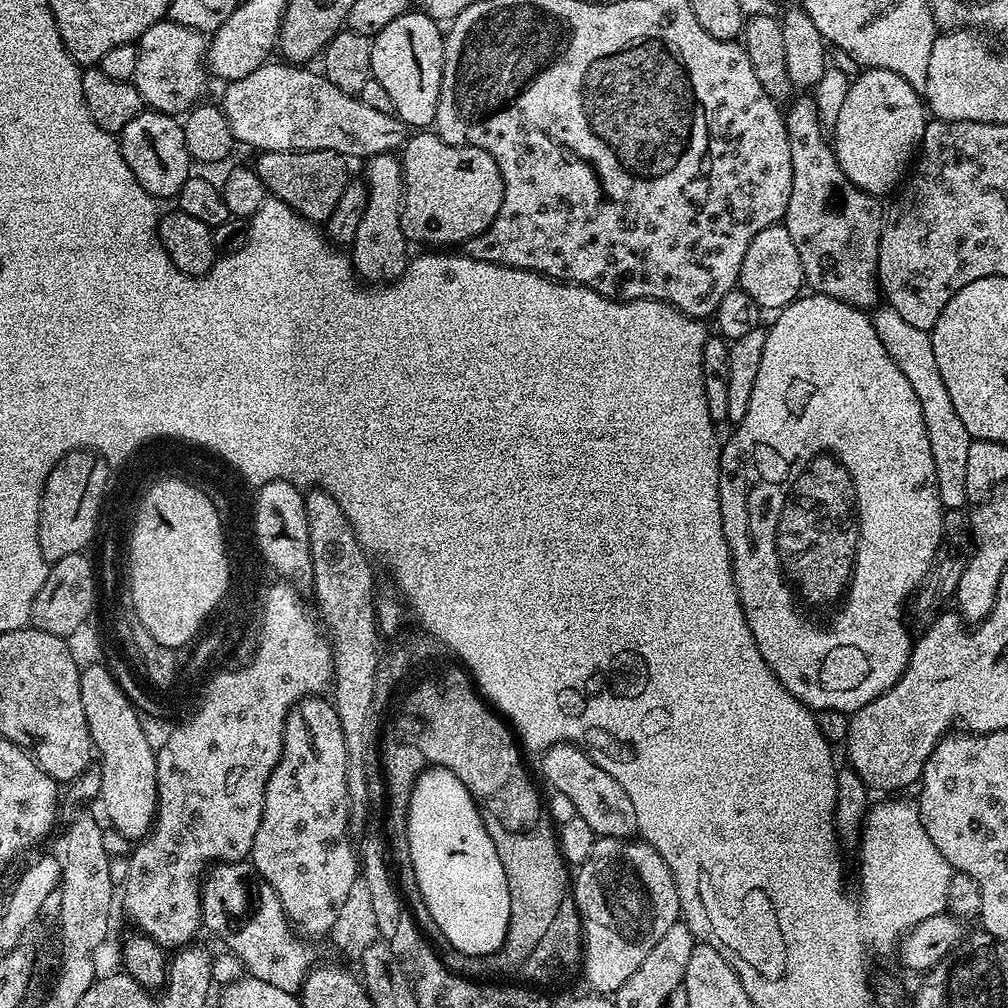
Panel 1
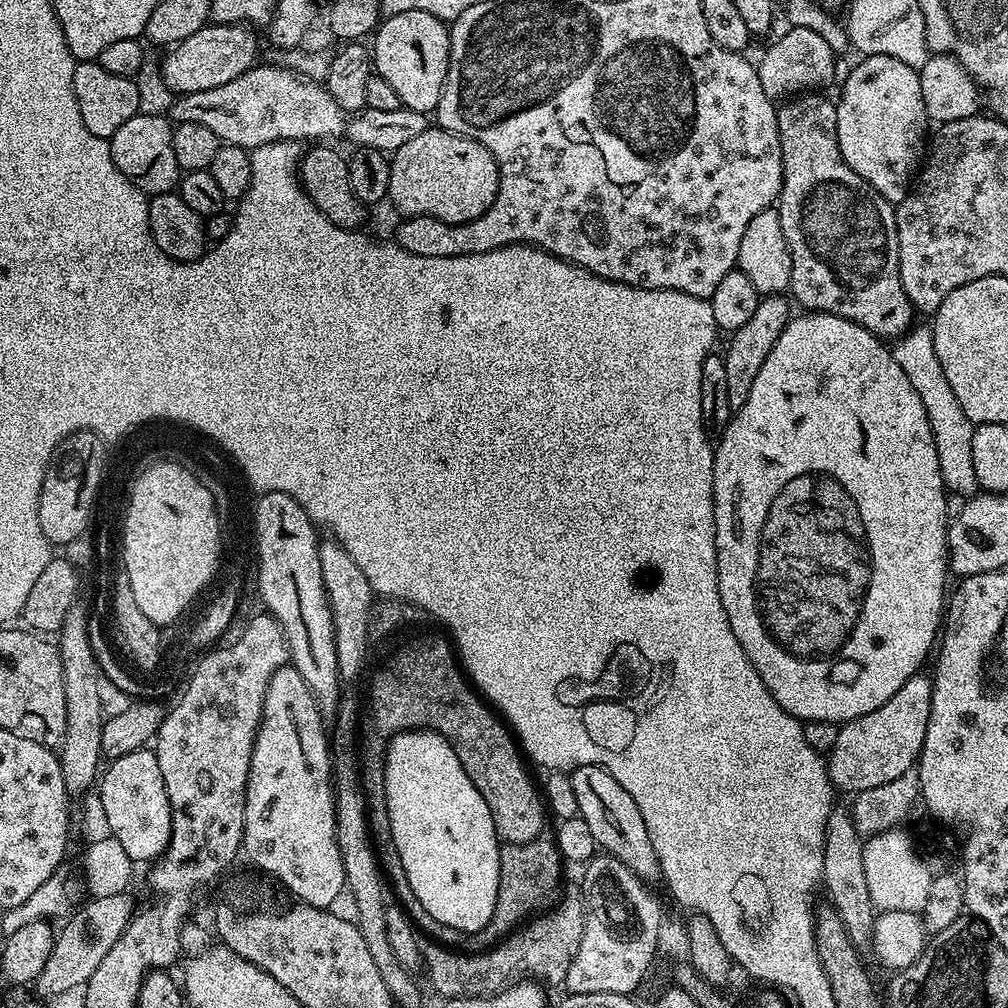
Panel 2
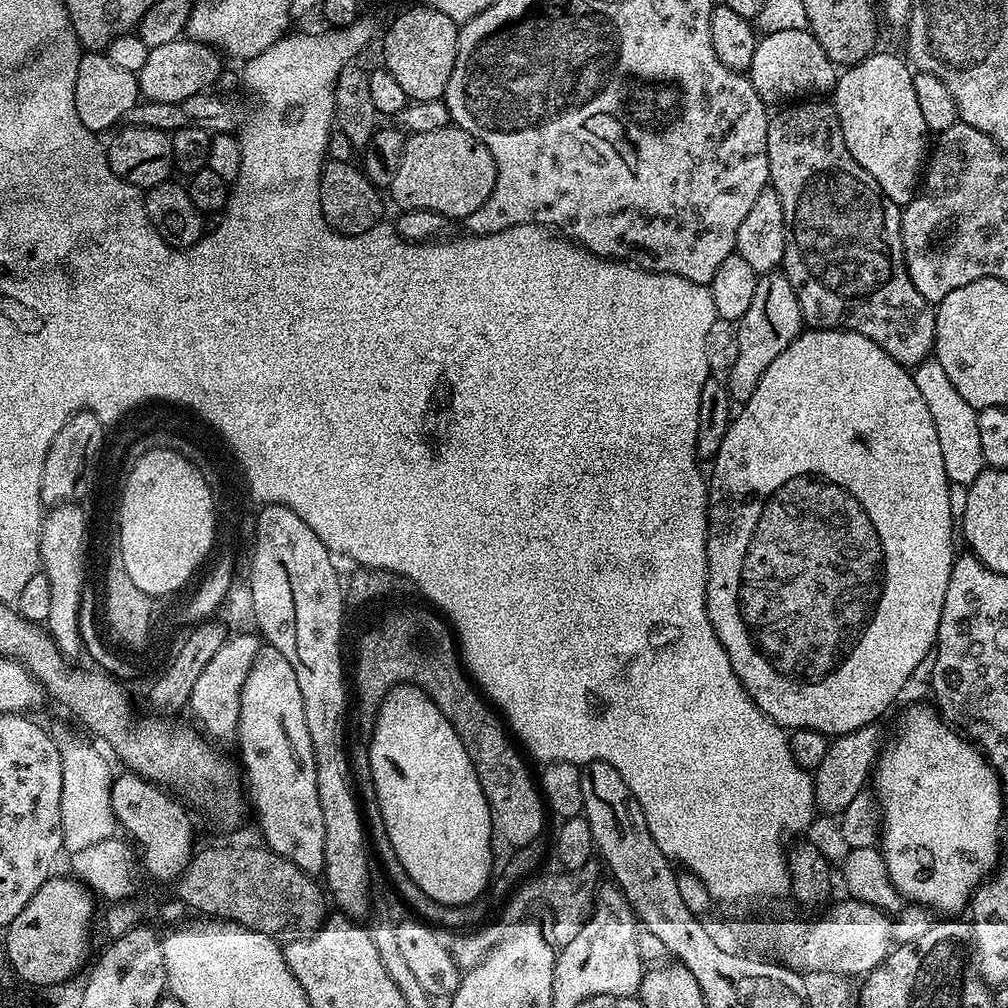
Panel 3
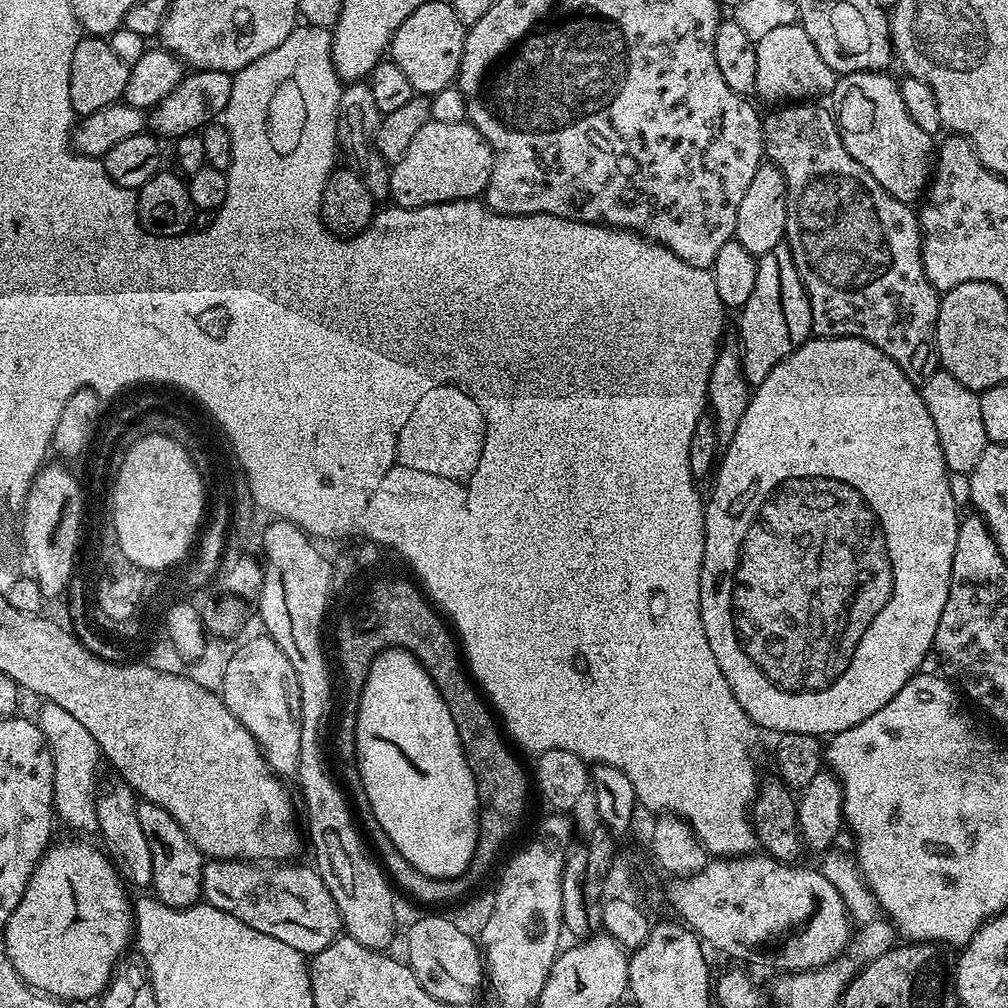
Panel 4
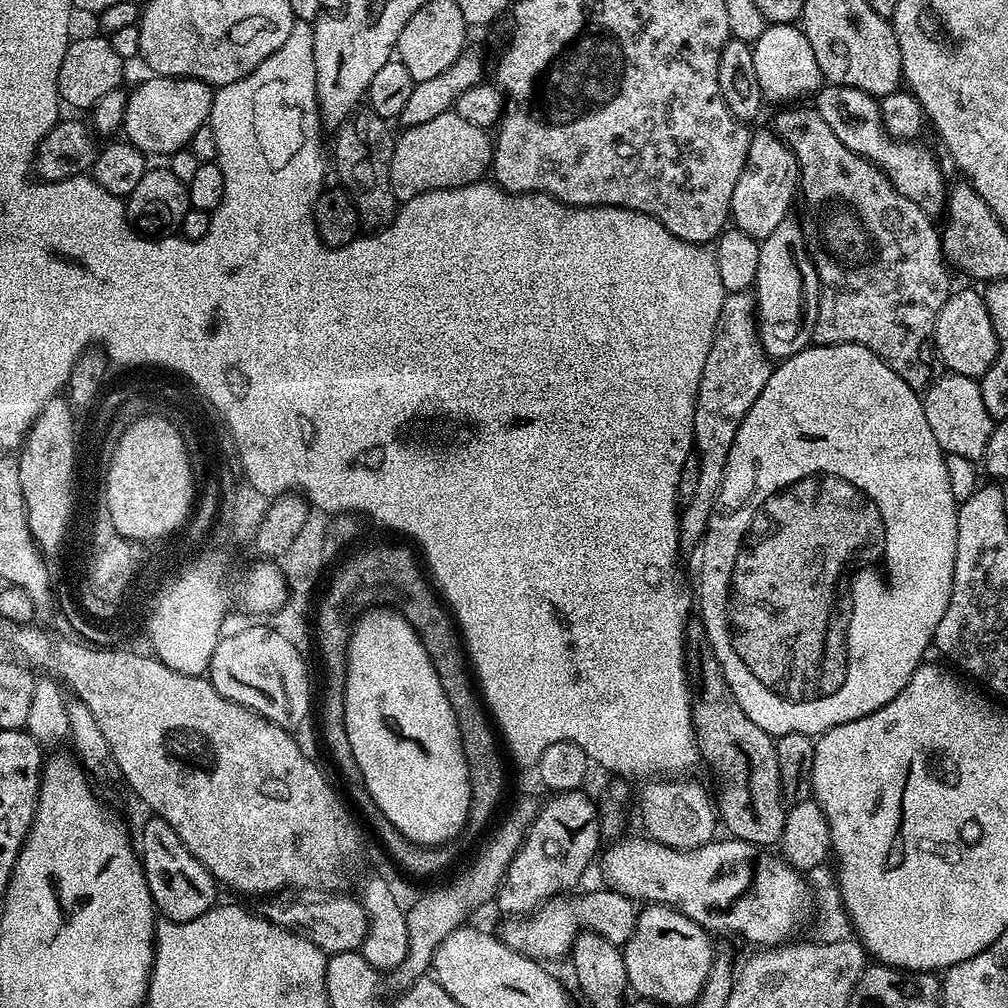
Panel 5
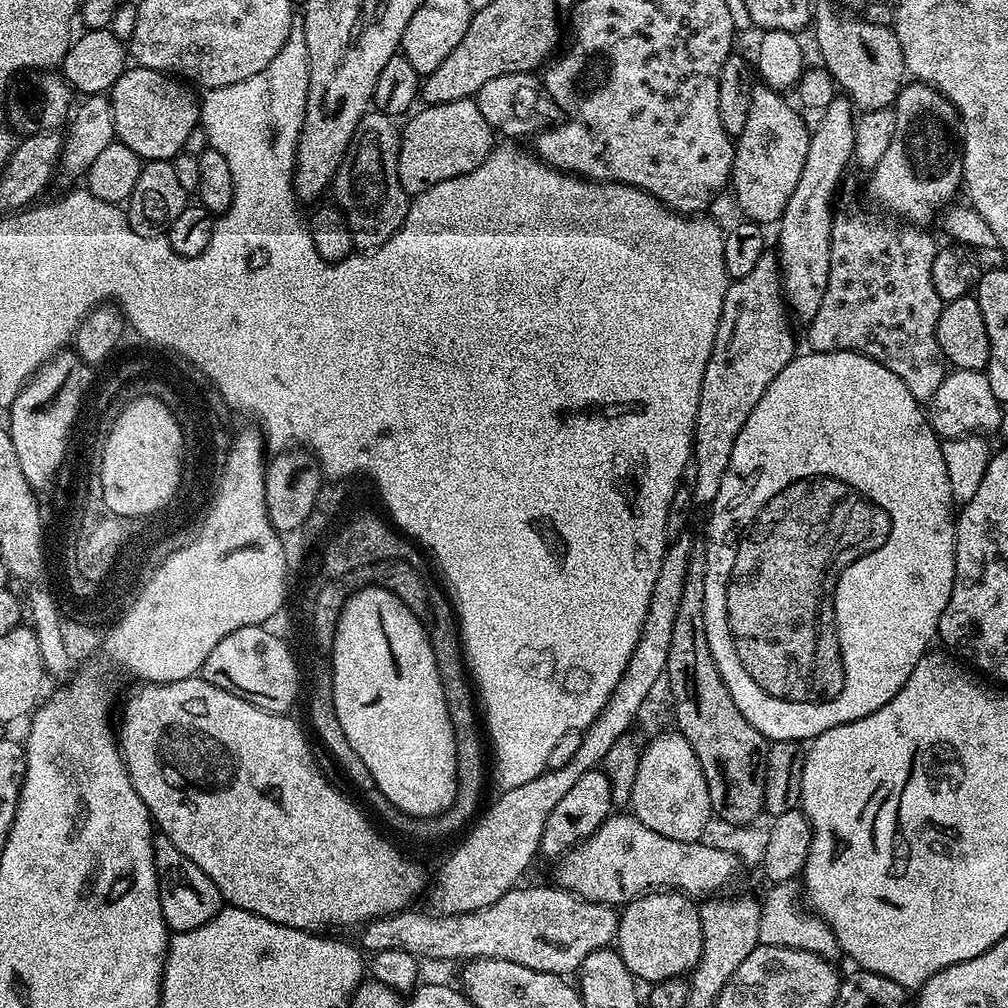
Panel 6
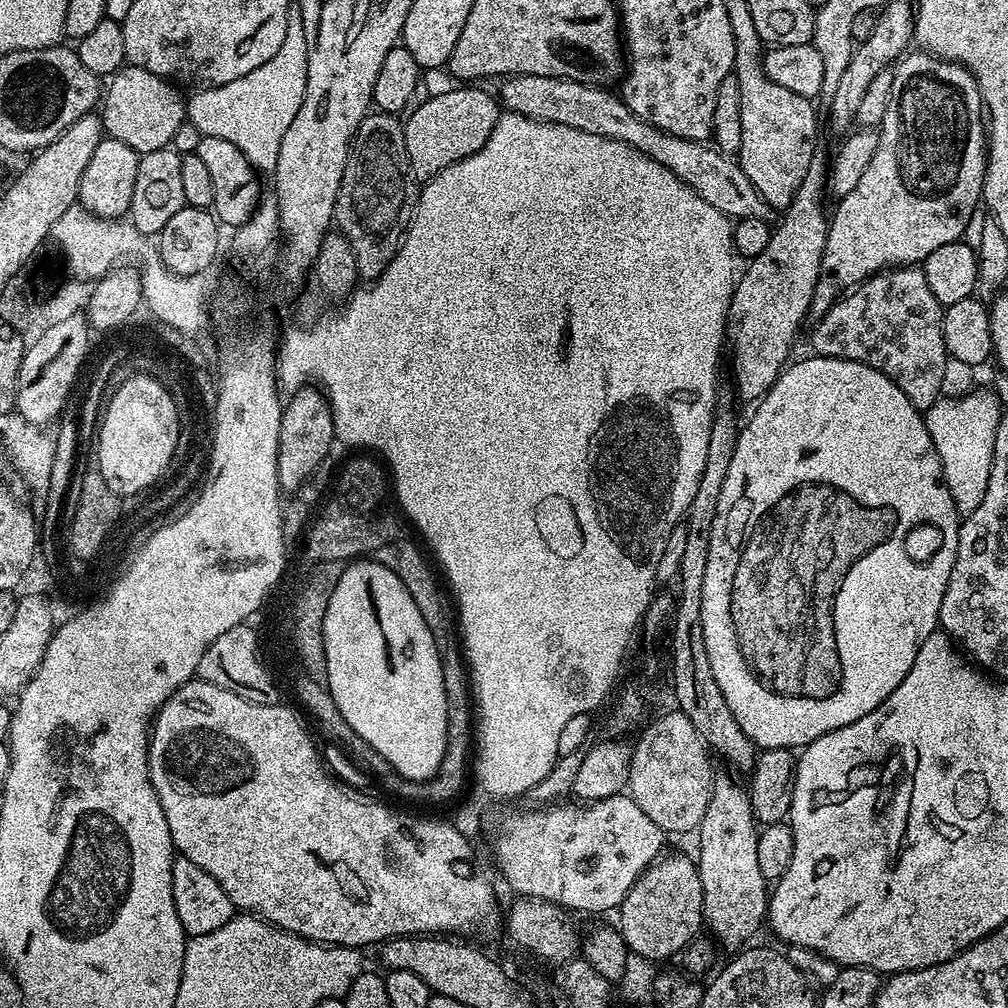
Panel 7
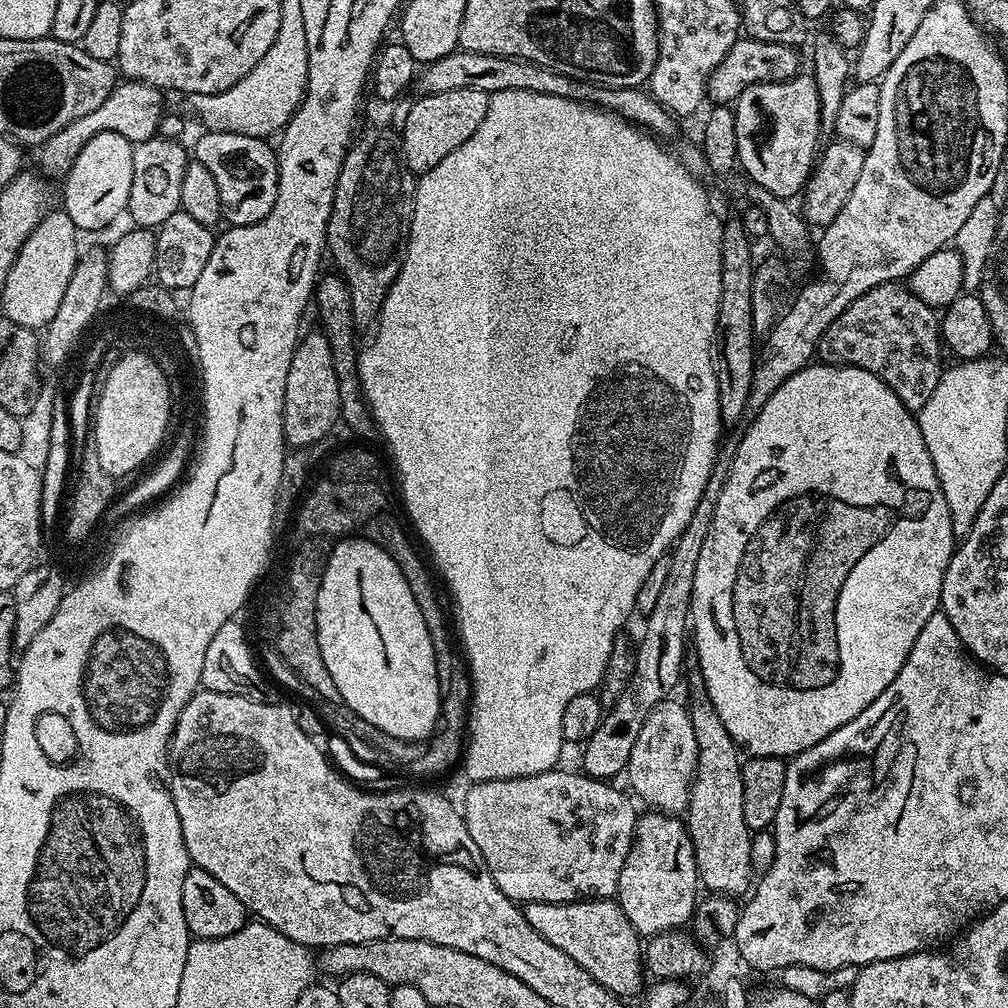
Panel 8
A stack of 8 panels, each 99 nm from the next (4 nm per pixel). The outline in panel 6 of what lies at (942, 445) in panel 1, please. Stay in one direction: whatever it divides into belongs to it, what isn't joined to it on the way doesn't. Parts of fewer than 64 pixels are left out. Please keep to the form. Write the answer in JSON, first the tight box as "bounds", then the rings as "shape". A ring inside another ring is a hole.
{"bounds":[926,368,1002,440],"shape":[[[957,368],[945,375],[934,398],[927,401],[926,415],[937,436],[944,440],[956,440],[959,436],[995,433],[1000,426],[1002,405],[998,398],[994,398],[994,390],[990,390],[987,371]]]}

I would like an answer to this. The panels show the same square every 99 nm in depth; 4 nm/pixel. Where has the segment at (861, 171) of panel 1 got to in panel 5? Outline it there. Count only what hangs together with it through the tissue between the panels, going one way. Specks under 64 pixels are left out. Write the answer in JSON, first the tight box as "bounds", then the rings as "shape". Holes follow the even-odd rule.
{"bounds":[814,84,947,220],"shape":[[[840,84],[823,85],[814,98],[818,109],[827,125],[838,135],[851,152],[875,164],[888,178],[900,194],[910,198],[933,220],[941,217],[947,207],[947,189],[942,170],[935,156],[915,141],[905,141],[886,133],[880,114],[879,101],[856,87],[843,87]]]}

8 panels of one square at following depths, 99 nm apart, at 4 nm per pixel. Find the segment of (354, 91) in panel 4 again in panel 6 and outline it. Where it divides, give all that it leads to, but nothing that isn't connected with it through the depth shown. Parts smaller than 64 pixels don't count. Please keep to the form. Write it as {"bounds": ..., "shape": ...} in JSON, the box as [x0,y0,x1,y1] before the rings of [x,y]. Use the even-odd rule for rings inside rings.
{"bounds":[334,112,410,250],"shape":[[[365,112],[336,171],[334,200],[350,226],[353,245],[360,250],[381,248],[408,213],[410,197],[398,178],[401,129],[396,124],[393,117],[382,112]]]}

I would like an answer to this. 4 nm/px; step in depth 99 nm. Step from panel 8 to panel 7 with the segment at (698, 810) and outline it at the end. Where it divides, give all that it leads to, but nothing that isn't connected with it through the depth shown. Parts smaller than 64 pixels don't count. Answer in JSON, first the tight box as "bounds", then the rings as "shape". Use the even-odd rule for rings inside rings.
{"bounds":[695,775,769,950],"shape":[[[713,775],[710,802],[706,802],[706,812],[698,829],[700,835],[700,853],[695,853],[696,868],[700,871],[702,898],[704,899],[704,924],[721,949],[740,950],[760,924],[765,923],[768,914],[769,881],[762,878],[762,869],[758,866],[758,824],[752,814],[747,791],[731,780],[731,775]]]}

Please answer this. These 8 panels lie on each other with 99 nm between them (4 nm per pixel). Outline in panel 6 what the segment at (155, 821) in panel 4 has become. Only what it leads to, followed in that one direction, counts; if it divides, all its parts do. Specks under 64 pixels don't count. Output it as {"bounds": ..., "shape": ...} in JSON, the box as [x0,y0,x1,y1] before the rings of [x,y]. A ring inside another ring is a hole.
{"bounds":[152,834,222,933],"shape":[[[163,834],[157,835],[152,845],[158,894],[162,902],[162,918],[167,922],[169,929],[173,933],[185,932],[210,922],[210,918],[219,914],[222,907],[218,886],[214,886],[214,882],[210,882],[210,878],[206,878],[206,874],[202,874],[202,870],[198,870],[198,866],[194,866],[194,862],[190,862],[190,858],[186,858],[186,854],[182,854],[182,850],[178,850],[178,846],[170,842],[170,838]]]}

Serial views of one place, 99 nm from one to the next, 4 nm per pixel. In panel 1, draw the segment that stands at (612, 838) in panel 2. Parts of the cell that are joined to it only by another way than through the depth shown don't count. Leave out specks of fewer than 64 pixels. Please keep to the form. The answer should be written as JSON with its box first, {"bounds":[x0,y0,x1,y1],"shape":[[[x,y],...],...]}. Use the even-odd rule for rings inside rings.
{"bounds":[542,744,637,838],"shape":[[[555,744],[553,748],[544,749],[542,759],[544,776],[553,784],[551,787],[574,802],[577,816],[586,818],[597,837],[632,838],[637,835],[634,806],[630,798],[626,798],[626,790],[622,790],[622,786],[618,786],[618,782],[614,782],[614,778],[610,778],[610,774],[598,767],[583,750],[575,744]]]}

